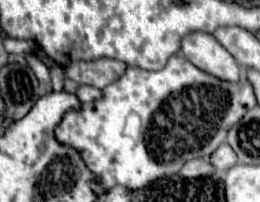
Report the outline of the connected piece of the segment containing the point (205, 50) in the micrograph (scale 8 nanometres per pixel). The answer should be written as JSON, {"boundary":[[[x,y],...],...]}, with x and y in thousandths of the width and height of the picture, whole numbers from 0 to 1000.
{"boundary":[[[723,168],[700,198],[692,248],[746,327],[862,406],[915,406],[931,376],[931,347],[900,277],[862,228],[846,228],[815,168]]]}

